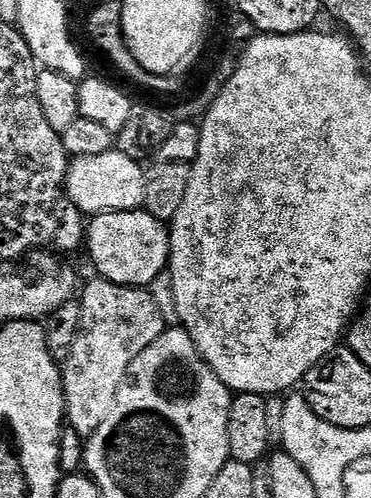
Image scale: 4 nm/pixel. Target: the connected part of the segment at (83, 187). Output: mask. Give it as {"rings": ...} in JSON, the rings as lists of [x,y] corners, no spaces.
{"rings":[[[115,148],[102,152],[102,156],[72,158],[68,167],[68,195],[85,216],[106,212],[139,210],[146,196],[146,170],[143,165]]]}

